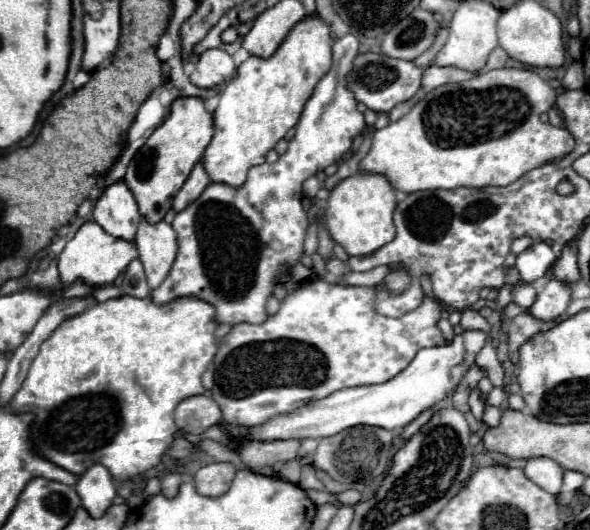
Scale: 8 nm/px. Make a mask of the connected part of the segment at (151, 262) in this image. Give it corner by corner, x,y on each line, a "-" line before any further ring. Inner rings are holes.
142,219
134,243
138,249
138,259
142,261
146,271
146,281
150,289
156,289
166,279
176,259
176,233
166,221
150,225

